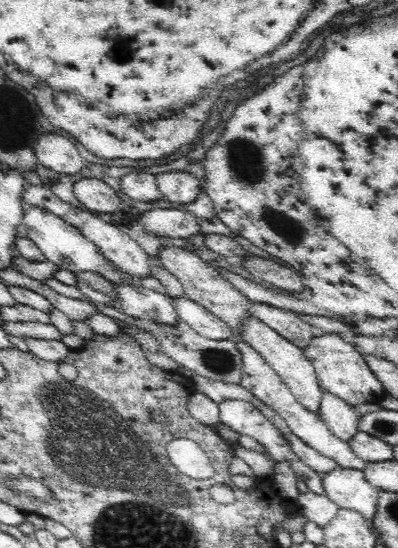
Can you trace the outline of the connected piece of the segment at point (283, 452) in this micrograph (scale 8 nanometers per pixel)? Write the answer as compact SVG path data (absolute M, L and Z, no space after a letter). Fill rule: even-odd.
M228 399L218 404L218 407L220 422L236 431L236 433L244 433L258 441L258 443L261 443L276 462L287 459L290 462L294 473L296 473L296 477L298 479L304 479L310 491L317 494L326 494L320 475L300 461L300 458L291 450L291 445L288 444L288 441L280 436L280 432L278 432L279 429L275 428L274 424L256 406L254 406L252 402Z

